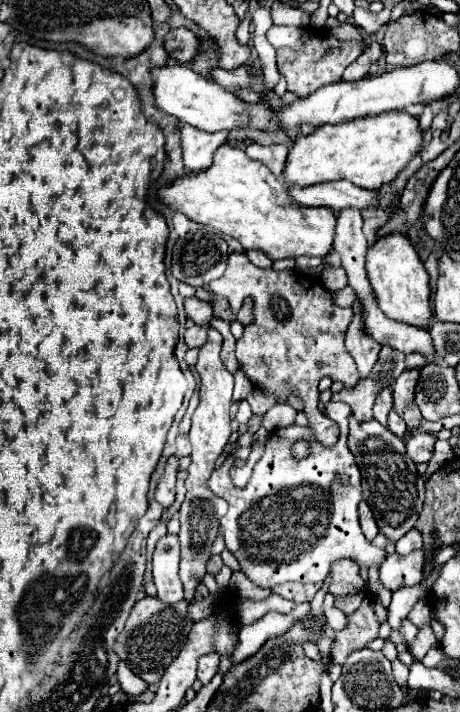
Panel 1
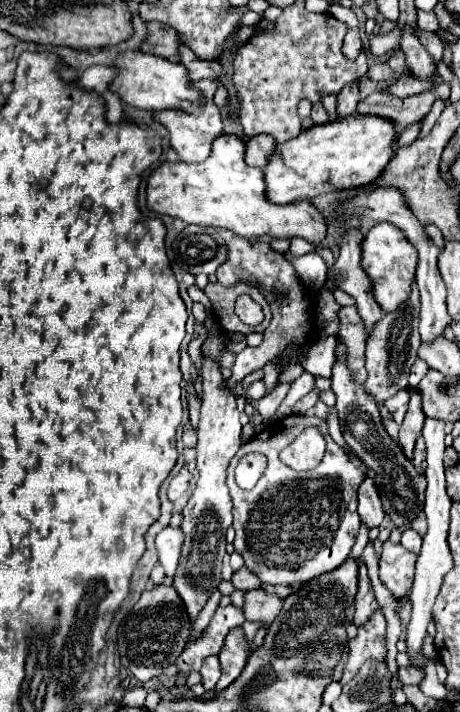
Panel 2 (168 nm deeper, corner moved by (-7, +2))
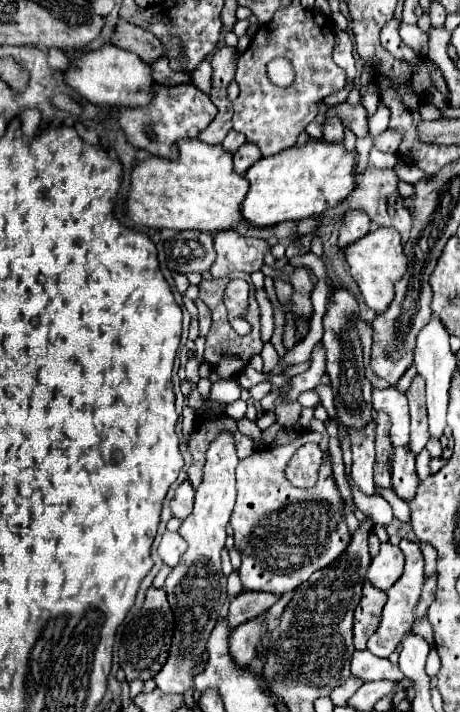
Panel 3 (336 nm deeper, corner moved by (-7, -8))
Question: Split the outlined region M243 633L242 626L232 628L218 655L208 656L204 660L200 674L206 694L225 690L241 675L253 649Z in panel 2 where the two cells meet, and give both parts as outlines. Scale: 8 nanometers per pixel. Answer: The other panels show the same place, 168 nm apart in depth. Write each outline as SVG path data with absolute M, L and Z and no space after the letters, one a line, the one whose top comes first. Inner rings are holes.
M242 626L232 628L218 653L222 675L213 693L219 693L235 682L247 665L253 645L245 640Z
M218 655L208 656L208 658L204 660L204 663L200 668L200 674L206 694L213 694L216 684L219 682L222 675Z

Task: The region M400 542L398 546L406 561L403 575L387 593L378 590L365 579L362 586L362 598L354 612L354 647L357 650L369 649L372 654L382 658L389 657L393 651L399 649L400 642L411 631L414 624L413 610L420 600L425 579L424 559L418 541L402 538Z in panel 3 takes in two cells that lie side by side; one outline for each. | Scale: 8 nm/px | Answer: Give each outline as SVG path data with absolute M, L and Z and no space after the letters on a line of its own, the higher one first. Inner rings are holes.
M402 538L399 543L405 557L405 569L398 582L387 592L387 602L382 610L382 618L377 631L367 639L366 649L378 657L387 658L393 651L399 649L400 642L403 641L414 624L415 605L420 600L420 595L424 583L424 559L419 543L415 539Z
M365 579L362 598L354 612L353 640L357 650L366 649L367 639L377 631L387 598L386 592L378 590Z

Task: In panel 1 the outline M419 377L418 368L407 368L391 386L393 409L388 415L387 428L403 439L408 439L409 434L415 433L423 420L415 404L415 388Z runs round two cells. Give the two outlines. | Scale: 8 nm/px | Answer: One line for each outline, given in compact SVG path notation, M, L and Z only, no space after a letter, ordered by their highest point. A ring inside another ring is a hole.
M407 368L391 386L393 409L405 420L410 434L417 431L420 421L423 420L420 410L415 404L415 388L419 377L418 368Z
M394 409L389 412L387 428L389 428L393 434L396 434L396 436L399 436L400 438L408 439L409 437L410 433L407 425L405 425L405 420L403 420L402 417L394 411Z

